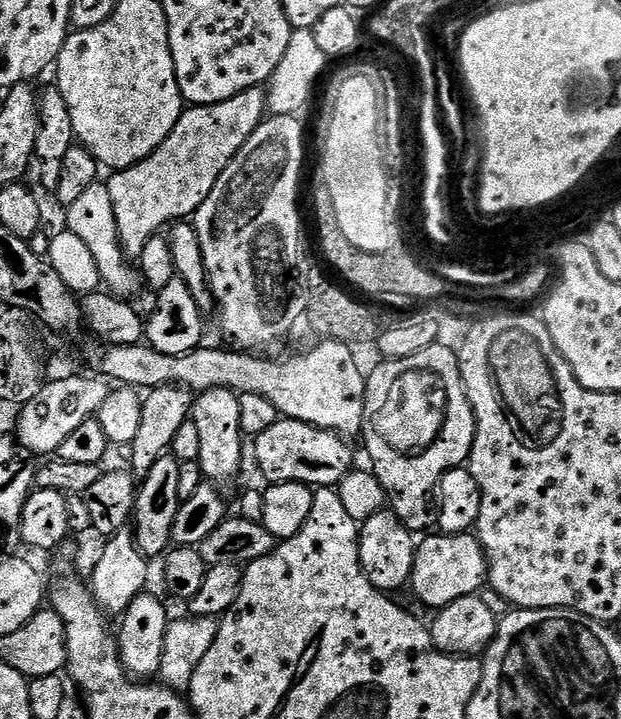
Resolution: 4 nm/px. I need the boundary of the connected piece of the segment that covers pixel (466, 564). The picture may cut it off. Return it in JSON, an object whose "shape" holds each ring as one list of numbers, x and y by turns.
{"shape":[[428,534,419,541,416,549,410,588,426,609,439,610,463,596,477,595,480,587,485,587,487,574,488,561,475,535]]}

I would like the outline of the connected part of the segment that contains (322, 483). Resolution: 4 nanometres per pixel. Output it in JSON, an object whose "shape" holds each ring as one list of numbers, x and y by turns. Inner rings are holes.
{"shape":[[281,418,270,430,255,437,256,464,268,484,298,482,316,488,338,486,348,472,353,471,352,448,345,437,329,432,327,428,315,428,306,422]]}

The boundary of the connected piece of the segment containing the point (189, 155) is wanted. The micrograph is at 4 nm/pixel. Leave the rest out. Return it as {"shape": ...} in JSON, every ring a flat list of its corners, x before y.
{"shape":[[263,87,242,90,242,94,226,98,226,102,185,107,174,130,170,130,158,150,142,162,113,171,109,175,112,177,107,177,110,202,114,202,114,222,118,222,118,238,128,257,138,258,142,250,146,250,146,242,164,227,167,229,173,222,195,217,210,190,214,190,222,170,230,166,250,134,258,130,267,112,268,93]]}

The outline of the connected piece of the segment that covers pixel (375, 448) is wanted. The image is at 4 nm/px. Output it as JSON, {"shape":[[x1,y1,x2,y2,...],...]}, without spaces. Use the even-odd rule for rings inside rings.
{"shape":[[437,342,426,350,418,350,418,354,410,354,410,358,381,359,379,363,366,376,368,385,362,441,372,463,369,464,370,470,378,482,382,482,384,493,388,496,387,507,413,534,424,534,438,524,433,493,439,489,440,479,451,468,461,467,467,461,476,437,476,419,462,382,460,357,453,349,451,352,444,342]]}

